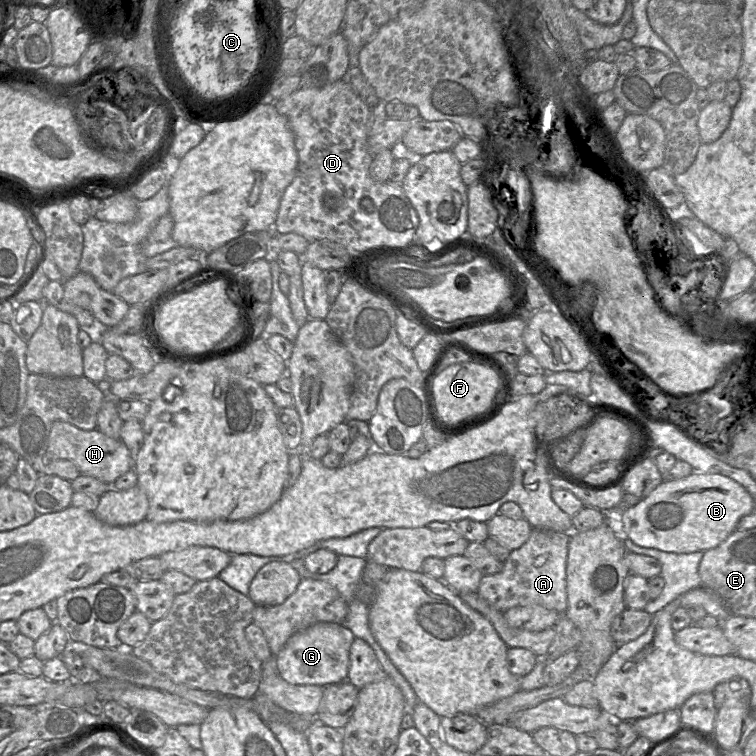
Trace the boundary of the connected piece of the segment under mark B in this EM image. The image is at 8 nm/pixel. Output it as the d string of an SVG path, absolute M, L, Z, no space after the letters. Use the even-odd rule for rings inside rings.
M693 471L690 475L684 478L672 481L663 481L648 496L642 498L636 505L624 511L620 511L615 507L614 511L607 513L607 523L616 532L617 535L620 533L620 531L622 531L638 546L655 548L672 553L692 553L697 551L707 551L709 549L717 547L737 529L737 525L740 519L746 515L751 514L754 511L754 508L755 501L751 494L746 490L744 486L742 486L735 480L718 473L699 473Z

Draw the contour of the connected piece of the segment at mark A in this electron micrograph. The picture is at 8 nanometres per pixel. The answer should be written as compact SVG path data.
M533 528L528 540L511 551L501 572L483 575L477 593L502 612L514 606L540 605L565 615L568 607L566 569L569 541L569 533Z

